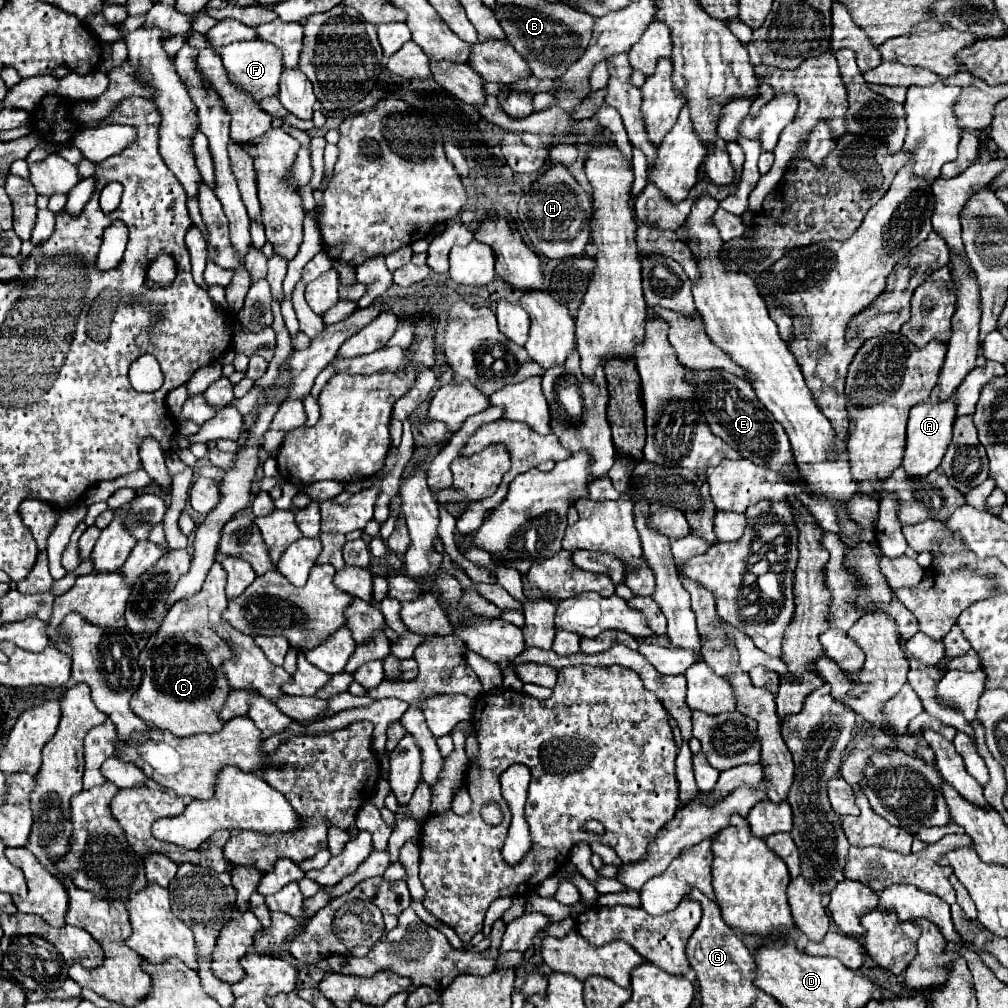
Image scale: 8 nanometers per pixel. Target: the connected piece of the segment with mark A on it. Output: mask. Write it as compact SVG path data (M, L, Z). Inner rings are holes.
M931 397L929 401L923 401L923 403L917 403L915 407L911 407L909 423L907 423L907 449L905 449L905 457L903 457L903 467L909 477L927 475L939 467L939 463L947 451L947 445L951 443L955 415L957 415L955 397L949 397L947 401Z

